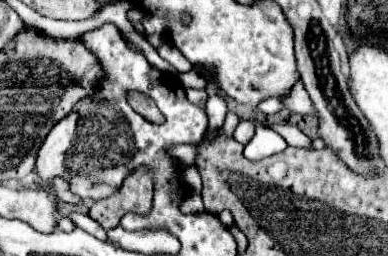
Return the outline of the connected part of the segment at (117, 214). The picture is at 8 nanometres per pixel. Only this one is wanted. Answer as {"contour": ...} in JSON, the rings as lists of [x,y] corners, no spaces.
{"contour":[[[147,166],[135,168],[125,178],[125,182],[119,190],[115,190],[111,196],[91,204],[89,216],[93,220],[97,220],[105,230],[115,228],[127,212],[135,212],[135,214],[151,212],[153,192],[155,192],[155,186],[153,186],[151,168],[147,168]]]}

